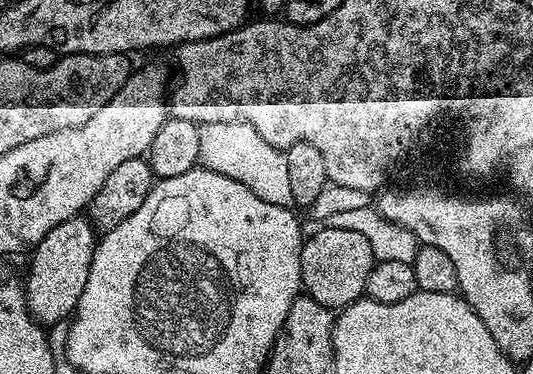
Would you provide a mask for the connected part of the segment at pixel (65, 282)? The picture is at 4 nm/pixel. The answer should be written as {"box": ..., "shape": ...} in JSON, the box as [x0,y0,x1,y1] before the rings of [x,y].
{"box":[24,215,96,326],"shape":[[[85,215],[68,218],[68,222],[60,222],[32,249],[34,257],[30,260],[30,273],[24,276],[26,290],[26,307],[31,316],[43,326],[69,321],[74,315],[74,308],[80,302],[80,294],[84,294],[84,282],[88,282],[88,270],[92,266],[94,245],[96,243],[96,229]]]}

